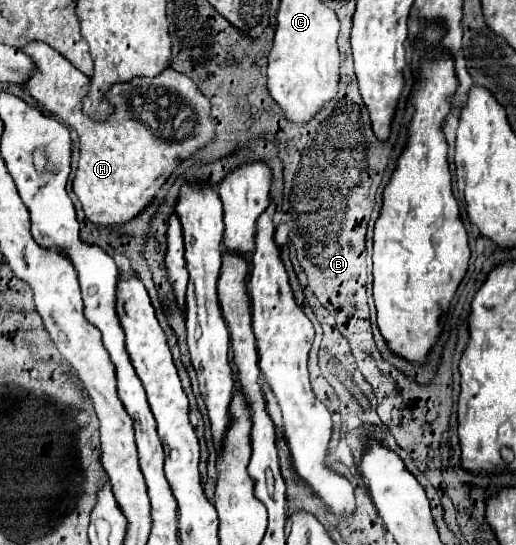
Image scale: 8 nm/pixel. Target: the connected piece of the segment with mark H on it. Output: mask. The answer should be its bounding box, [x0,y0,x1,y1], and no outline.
[22,42,216,224]

